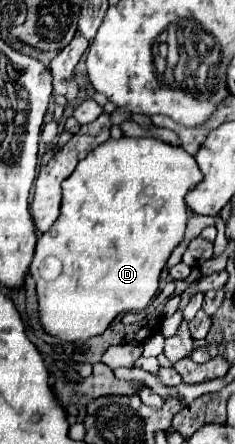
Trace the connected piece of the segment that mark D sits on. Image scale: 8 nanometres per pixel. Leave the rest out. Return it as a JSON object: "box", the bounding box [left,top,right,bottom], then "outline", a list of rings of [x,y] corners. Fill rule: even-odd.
{"box":[30,137,204,341],"outline":[[[120,137],[120,139],[108,139],[106,143],[98,145],[92,149],[74,169],[74,173],[62,183],[62,209],[60,217],[56,223],[40,235],[36,243],[36,253],[34,261],[30,265],[30,273],[36,279],[36,291],[38,291],[38,305],[40,305],[40,323],[50,335],[60,337],[62,341],[78,341],[78,339],[88,339],[94,337],[96,333],[102,333],[116,315],[126,313],[126,311],[142,311],[150,305],[158,291],[158,277],[172,253],[172,249],[182,241],[186,221],[188,221],[188,207],[186,207],[186,193],[198,185],[204,179],[200,167],[196,165],[194,155],[186,153],[180,145],[170,145],[154,137]]]}

